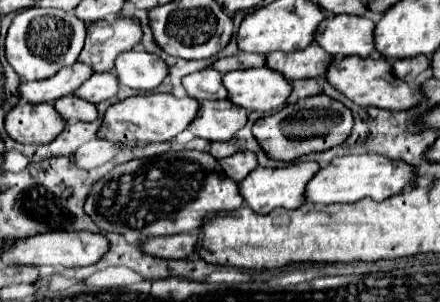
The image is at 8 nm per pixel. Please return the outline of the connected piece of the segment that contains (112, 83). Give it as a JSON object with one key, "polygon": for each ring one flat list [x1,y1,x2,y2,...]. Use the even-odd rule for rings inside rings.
{"polygon":[[106,71,106,73,94,73,74,91,74,95,90,103,100,103,114,97,116,91,118,91,118,79,112,71]]}

